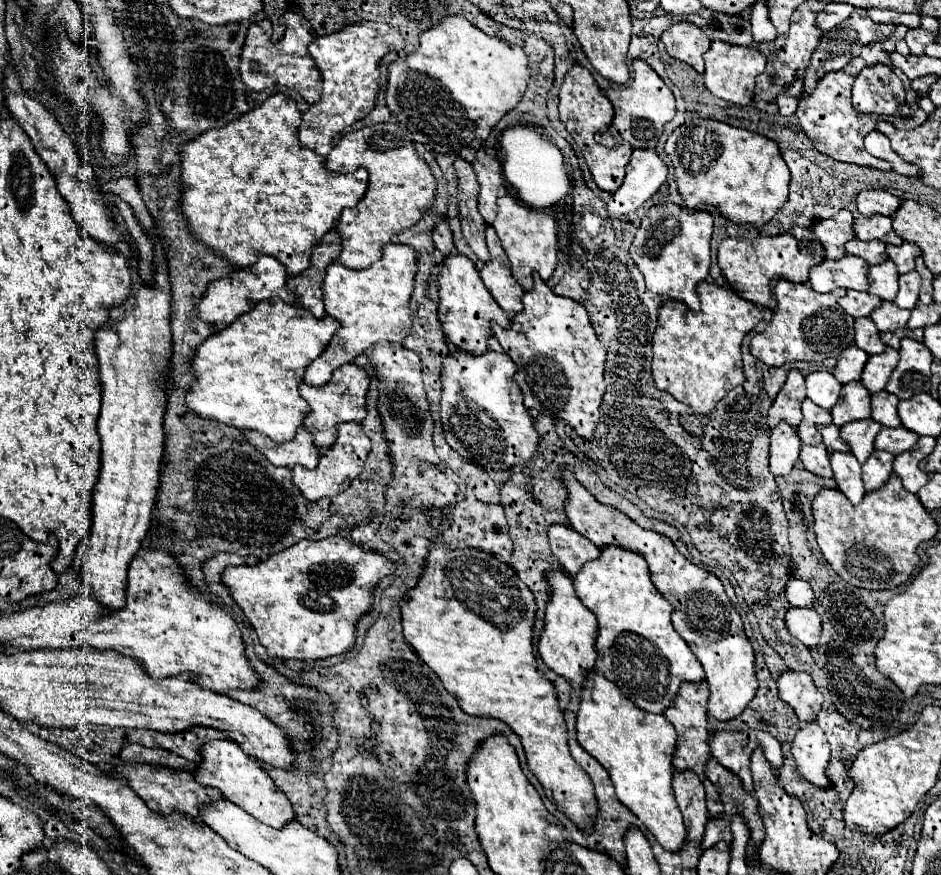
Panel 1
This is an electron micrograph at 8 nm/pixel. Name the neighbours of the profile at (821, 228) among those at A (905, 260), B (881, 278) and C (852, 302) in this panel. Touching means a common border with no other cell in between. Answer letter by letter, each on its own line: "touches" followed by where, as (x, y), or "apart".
A: apart
B: apart
C: apart

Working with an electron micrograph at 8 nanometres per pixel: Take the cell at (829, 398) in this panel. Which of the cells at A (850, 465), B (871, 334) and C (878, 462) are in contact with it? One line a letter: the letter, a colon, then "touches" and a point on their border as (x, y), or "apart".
A: apart
B: apart
C: apart

